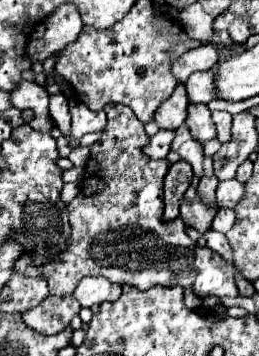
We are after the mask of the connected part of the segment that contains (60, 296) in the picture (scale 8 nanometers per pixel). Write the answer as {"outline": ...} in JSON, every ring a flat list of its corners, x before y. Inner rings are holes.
{"outline":[[108,103,104,111,108,115,108,123,102,131,102,137,90,147,92,151,86,163,86,173,80,181,82,189,78,197,70,201,70,247,66,247,62,259,58,259,58,263,50,263,50,271,46,271,46,279,50,279,50,299,46,299,42,307,34,307,34,311,22,313,24,323,42,335,56,335,64,331,70,325,72,317,79,314,81,306,74,299,73,293,76,283,88,275,106,277,116,285,134,285,140,291,146,291,154,285,180,285,182,289,192,289,194,295,198,295,200,299,208,295,238,295,234,283,234,267,228,261,224,261,216,251,196,245,186,235,182,219,162,219,162,179,170,163,166,159,154,161,146,153,142,153,142,147,148,143,148,135,144,131,144,125,136,119,134,111,120,103]]}

